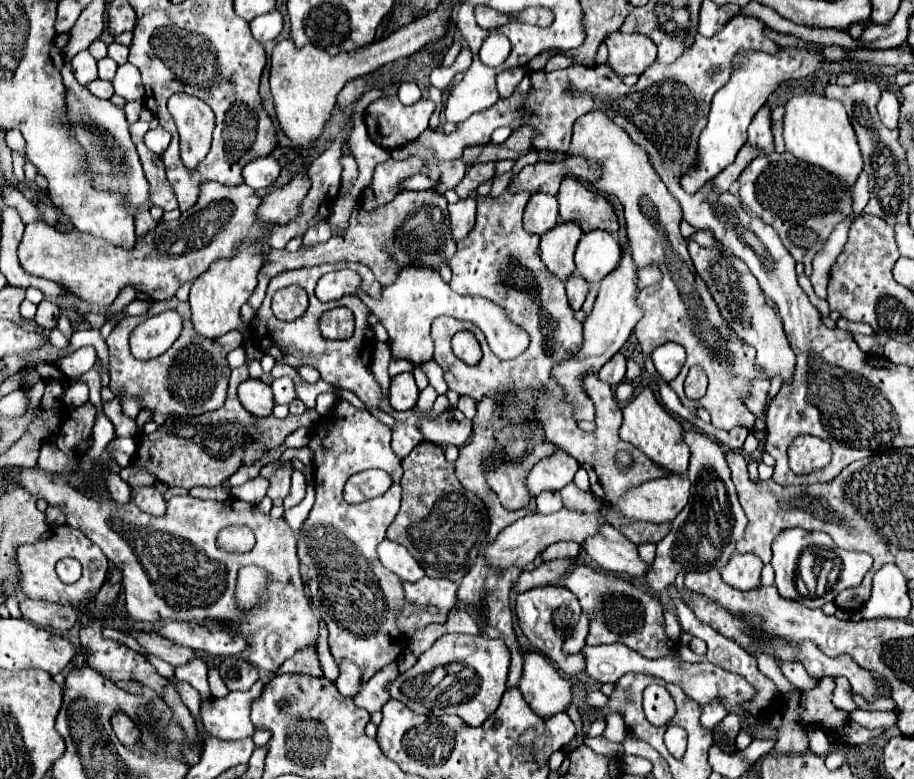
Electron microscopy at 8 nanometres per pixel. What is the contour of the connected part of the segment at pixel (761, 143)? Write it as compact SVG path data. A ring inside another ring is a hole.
M764 105L752 119L748 127L748 143L752 147L762 149L764 155L770 155L774 151L772 143L772 131L770 131L770 107Z

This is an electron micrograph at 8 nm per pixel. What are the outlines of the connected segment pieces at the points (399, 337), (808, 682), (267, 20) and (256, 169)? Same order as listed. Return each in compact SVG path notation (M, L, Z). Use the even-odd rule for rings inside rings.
M418 267L402 269L394 285L382 287L380 299L366 297L364 303L376 317L380 317L382 325L388 329L390 335L388 345L392 349L392 355L410 359L412 363L432 361L434 343L430 337L430 325L440 315L452 315L456 319L470 321L476 327L480 327L482 333L486 335L490 349L500 359L514 359L522 355L522 351L526 351L526 345L530 345L530 337L526 335L526 331L522 331L522 327L518 327L506 315L506 311L502 311L498 303L494 305L490 299L484 297L462 297L458 293L452 293L452 289L440 279L436 269L418 269Z
M776 659L776 665L780 667L780 671L786 675L786 679L792 683L792 685L796 685L796 687L814 687L814 683L818 681L818 679L814 679L814 677L810 677L808 673L806 673L806 669L802 667L802 663L790 663L790 661L780 661L780 659Z
M274 9L274 11L266 13L266 15L260 15L254 21L250 21L250 29L254 31L252 35L260 43L276 39L280 35L282 27L284 27L284 15L278 9Z
M268 155L248 163L242 171L242 177L244 177L244 183L250 185L252 189L264 189L276 181L280 171L282 171L282 165L278 163L278 159Z

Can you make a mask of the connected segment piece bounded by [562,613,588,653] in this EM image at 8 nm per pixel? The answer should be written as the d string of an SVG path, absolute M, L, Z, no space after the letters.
M582 613L582 617L580 617L576 629L572 631L572 635L564 639L564 649L562 651L566 651L566 653L578 653L584 647L586 633L588 633L588 617Z

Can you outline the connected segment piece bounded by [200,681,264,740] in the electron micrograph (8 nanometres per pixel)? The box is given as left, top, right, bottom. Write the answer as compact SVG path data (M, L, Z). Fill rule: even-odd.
M256 681L248 691L230 691L222 699L208 699L202 703L202 723L206 731L218 739L253 737L254 725L250 721L250 705L262 693L264 683Z

